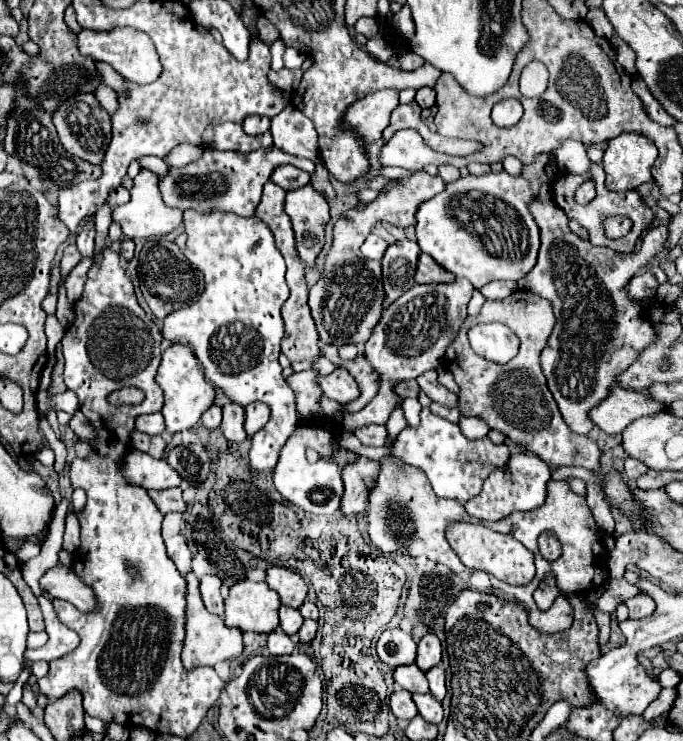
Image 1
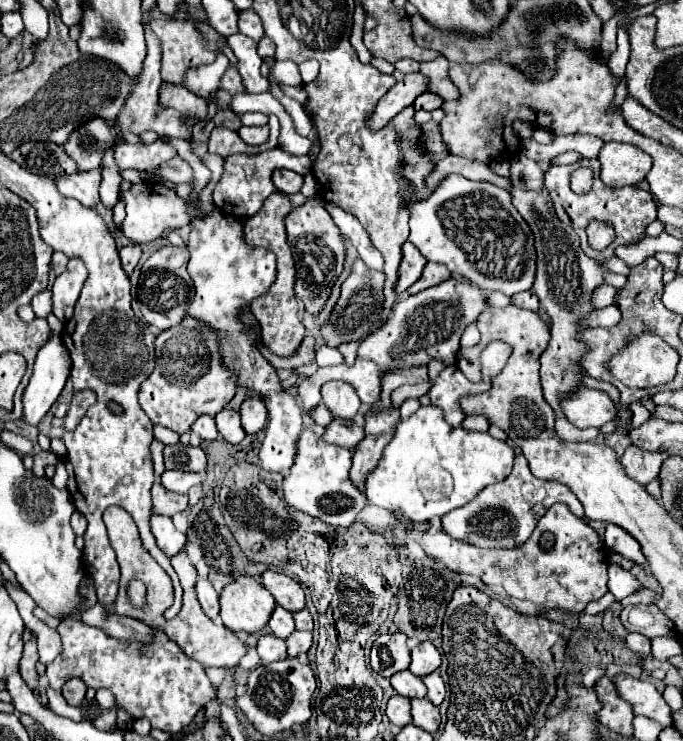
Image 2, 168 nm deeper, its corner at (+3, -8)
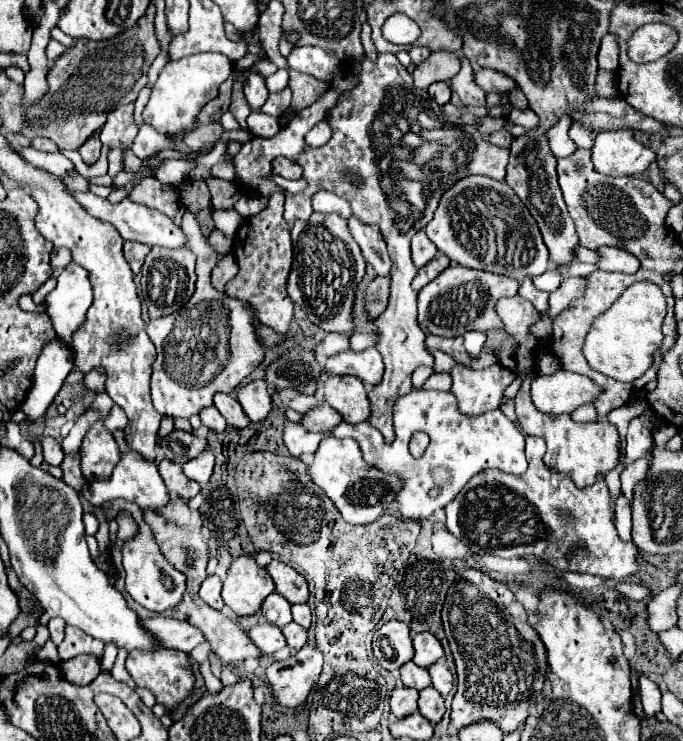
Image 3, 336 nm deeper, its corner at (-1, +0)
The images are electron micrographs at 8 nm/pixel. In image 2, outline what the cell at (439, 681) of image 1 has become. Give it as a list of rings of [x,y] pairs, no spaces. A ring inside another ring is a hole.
[[[435,670],[435,672],[427,674],[427,676],[423,678],[423,682],[425,682],[427,690],[429,690],[427,698],[429,698],[435,706],[439,706],[439,704],[443,702],[443,696],[445,696],[445,684],[443,684],[443,680],[441,680],[439,672]]]

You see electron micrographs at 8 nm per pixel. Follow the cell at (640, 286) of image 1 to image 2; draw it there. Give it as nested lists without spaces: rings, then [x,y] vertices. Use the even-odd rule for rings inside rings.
[[[603,284],[601,288],[595,290],[595,294],[593,294],[593,304],[595,304],[595,308],[611,306],[611,304],[615,304],[615,296],[619,296],[619,288],[609,286],[609,284]]]

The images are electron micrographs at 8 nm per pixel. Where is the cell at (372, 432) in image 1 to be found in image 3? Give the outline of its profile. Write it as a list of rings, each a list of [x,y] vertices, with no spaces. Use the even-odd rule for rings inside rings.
[[[321,404],[321,406],[305,412],[303,418],[301,418],[303,428],[307,428],[309,432],[329,432],[341,420],[343,418],[339,416],[339,412],[335,412],[329,404]]]

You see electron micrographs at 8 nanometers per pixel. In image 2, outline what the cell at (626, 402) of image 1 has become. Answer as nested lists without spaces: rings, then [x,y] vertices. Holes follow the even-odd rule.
[[[579,388],[575,394],[569,394],[563,402],[563,412],[577,428],[599,428],[617,418],[617,406],[607,392]]]

